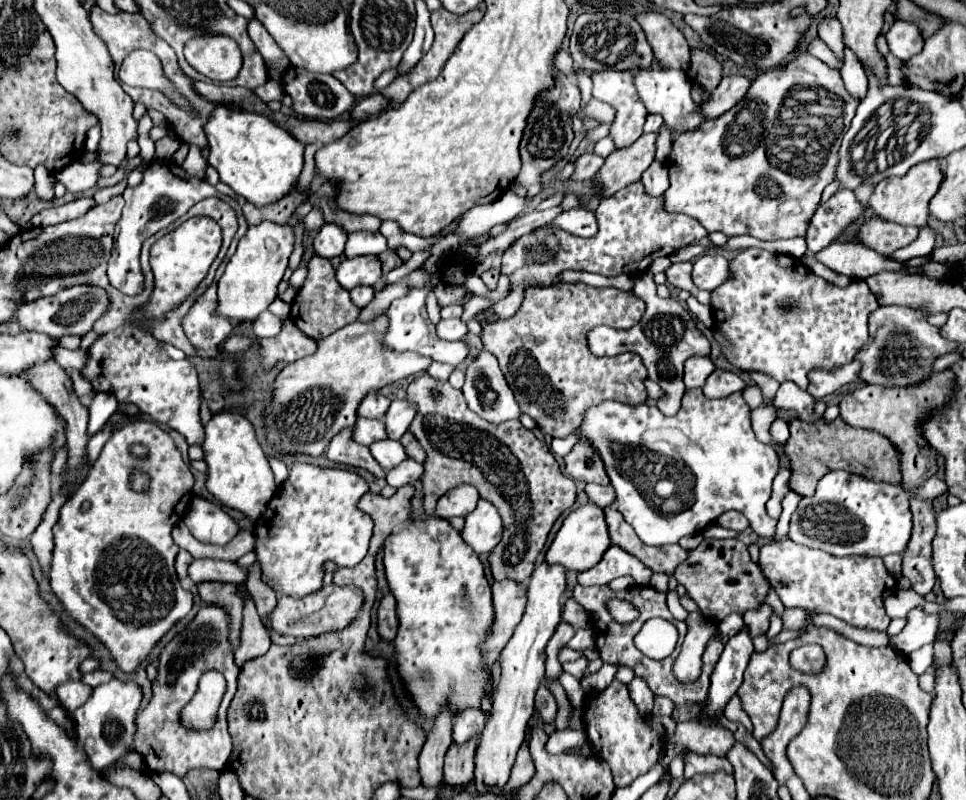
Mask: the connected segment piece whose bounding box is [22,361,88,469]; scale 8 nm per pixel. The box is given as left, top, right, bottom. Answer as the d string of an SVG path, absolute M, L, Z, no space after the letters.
M42 361L42 363L34 363L28 371L24 371L22 377L32 385L32 389L36 389L36 393L44 397L44 401L48 401L56 409L56 415L64 421L64 431L66 431L66 439L70 447L70 457L68 457L66 467L74 469L78 465L84 465L84 453L86 453L86 443L88 443L88 435L86 435L88 409L80 403L78 395L72 391L72 383L64 367L60 367L56 361Z

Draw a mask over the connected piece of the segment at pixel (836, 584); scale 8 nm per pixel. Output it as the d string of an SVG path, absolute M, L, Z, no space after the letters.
M786 539L764 545L760 549L758 565L786 607L808 607L818 613L830 613L852 627L868 631L886 631L890 623L890 617L884 611L884 599L888 597L888 591L894 591L896 579L892 575L888 579L882 559L856 555L834 557L826 551L796 545Z

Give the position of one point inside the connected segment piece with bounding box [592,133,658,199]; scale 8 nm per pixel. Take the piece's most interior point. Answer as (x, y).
(623, 167)

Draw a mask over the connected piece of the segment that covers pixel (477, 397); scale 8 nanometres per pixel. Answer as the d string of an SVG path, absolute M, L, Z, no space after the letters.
M482 349L482 351L478 353L478 357L474 359L474 365L466 369L466 383L464 383L464 387L462 387L464 397L466 397L466 401L468 401L468 407L470 407L474 413L478 413L480 417L484 417L486 421L490 421L490 423L504 423L504 421L508 421L508 419L520 419L522 411L520 411L520 407L518 407L518 403L516 403L516 399L514 399L514 393L512 393L512 389L508 387L508 383L506 383L502 371L500 371L500 367L498 367L496 357L492 357L490 351Z

